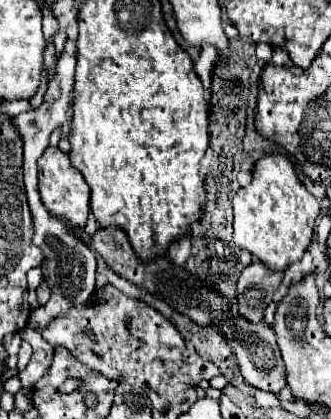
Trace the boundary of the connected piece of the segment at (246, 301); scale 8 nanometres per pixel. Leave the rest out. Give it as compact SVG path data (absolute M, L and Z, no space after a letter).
M259 261L245 267L237 281L239 313L253 323L263 321L263 311L271 303L271 293L281 285L281 279L281 271L271 271Z

